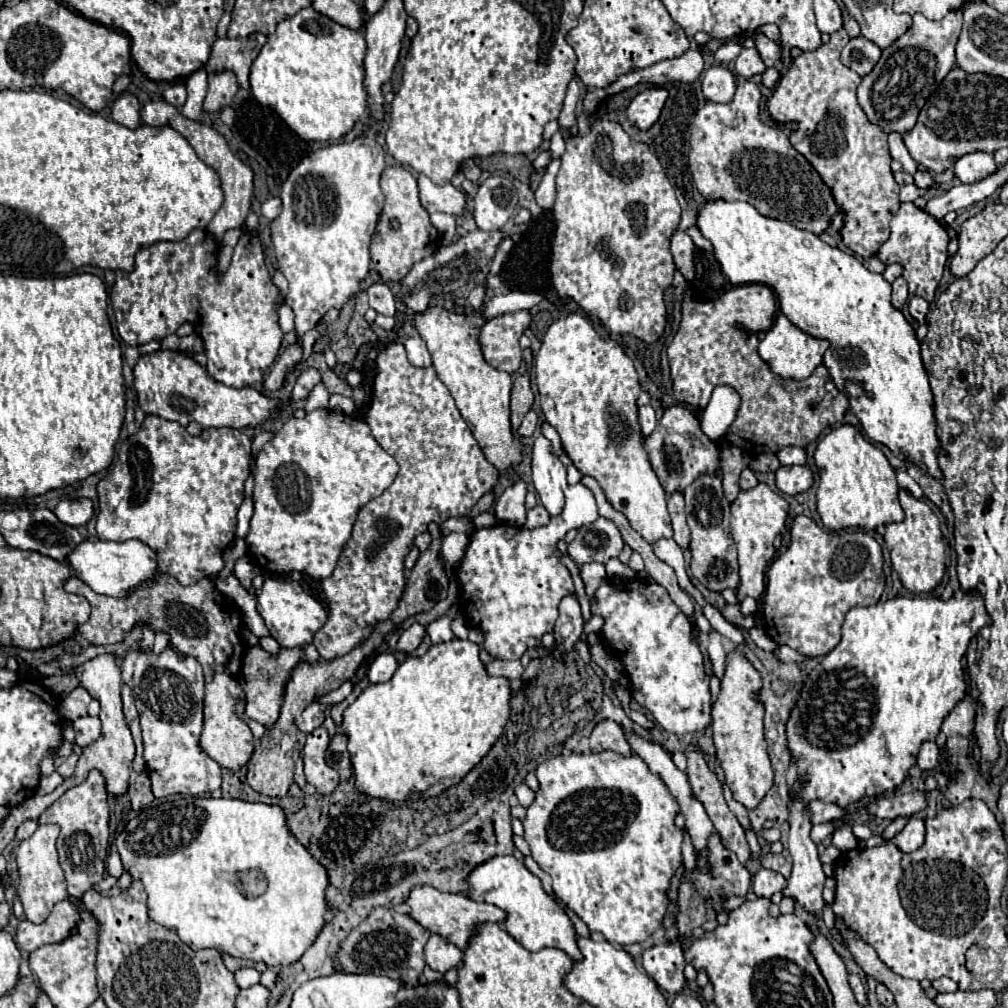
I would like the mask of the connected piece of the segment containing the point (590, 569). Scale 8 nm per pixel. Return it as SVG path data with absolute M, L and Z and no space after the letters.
M592 562L592 564L580 566L580 576L582 576L584 584L586 584L586 594L592 598L596 588L606 580L606 570L604 570L602 564Z

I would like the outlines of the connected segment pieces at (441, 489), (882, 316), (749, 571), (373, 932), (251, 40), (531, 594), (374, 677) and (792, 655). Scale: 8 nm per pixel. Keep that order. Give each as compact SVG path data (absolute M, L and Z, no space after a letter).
M392 344L378 354L376 360L378 374L374 378L374 396L366 416L366 422L372 430L376 442L396 458L400 472L390 488L386 488L378 498L372 498L362 510L352 528L352 536L346 542L334 574L330 578L318 580L322 600L328 608L328 620L322 630L314 636L314 646L320 652L320 658L332 660L348 654L352 648L362 644L372 632L374 626L396 610L400 596L406 588L404 576L404 558L414 546L414 538L420 532L428 530L430 522L444 522L452 516L470 514L474 504L498 484L498 470L486 460L482 448L472 436L468 424L460 416L452 394L438 380L434 368L414 368L402 344Z
M706 202L698 216L698 228L714 244L716 260L722 264L724 274L734 286L770 286L778 296L780 310L792 324L804 332L810 332L810 336L826 338L830 342L830 348L824 354L824 366L828 368L836 388L846 394L850 410L860 420L864 434L870 440L888 446L896 458L912 462L928 472L928 476L942 480L938 458L946 452L936 436L934 398L920 358L920 342L916 340L914 328L908 324L904 314L890 304L890 284L882 278L882 274L872 274L852 254L828 246L812 232L762 216L748 202Z
M760 482L758 486L750 490L740 490L738 498L730 504L732 510L732 538L738 548L738 562L740 562L740 586L736 590L738 600L752 596L760 600L764 592L764 578L766 578L766 568L774 560L774 538L784 530L786 526L786 516L788 516L788 502L770 486Z
M376 908L372 914L354 928L348 938L340 944L336 962L338 972L354 972L354 974L382 974L396 980L402 980L408 986L420 982L424 962L424 946L430 938L430 930L418 926L414 918L408 914L398 914L392 908Z
M250 34L246 38L218 38L214 42L210 60L206 64L206 72L216 74L216 72L230 70L236 74L238 86L248 90L250 66L264 44L266 44L264 34Z
M568 486L566 504L558 516L542 528L518 528L496 524L476 530L460 560L458 580L466 594L464 616L484 634L482 648L500 660L518 660L522 654L542 644L542 636L552 632L558 618L558 604L566 594L574 594L574 584L568 568L554 556L556 542L570 528L580 528L598 518L594 494L582 486Z
M378 654L374 658L370 670L368 670L368 678L370 678L372 684L388 682L394 676L396 668L398 668L398 662L396 662L396 658L392 654Z
M778 646L776 650L774 650L774 656L778 658L778 660L782 660L782 662L802 662L802 660L806 660L804 656L800 656L796 650L792 650L790 646Z

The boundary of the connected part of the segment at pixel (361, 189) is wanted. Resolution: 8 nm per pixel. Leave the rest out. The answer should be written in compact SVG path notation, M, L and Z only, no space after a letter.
M360 136L352 142L326 146L308 154L282 184L280 198L284 210L270 222L270 230L278 270L288 280L284 304L288 304L296 314L298 340L302 340L304 332L314 328L330 308L342 308L346 300L360 290L360 282L370 270L368 246L384 206L384 194L380 188L380 174L386 168L384 154L384 148L374 138Z

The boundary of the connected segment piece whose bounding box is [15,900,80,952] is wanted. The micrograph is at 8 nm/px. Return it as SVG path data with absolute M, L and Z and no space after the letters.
M62 900L54 906L52 914L42 924L32 924L30 920L22 920L16 930L15 942L20 950L32 952L44 944L62 942L70 936L72 928L78 924L80 910L72 906L68 900Z

